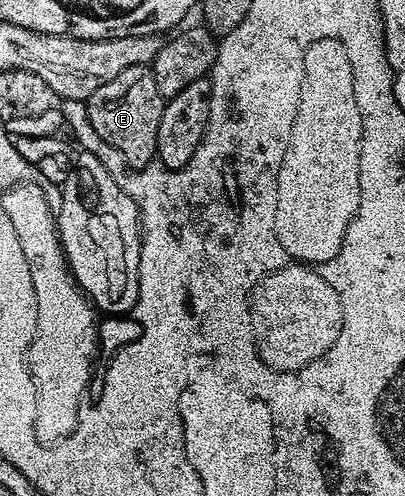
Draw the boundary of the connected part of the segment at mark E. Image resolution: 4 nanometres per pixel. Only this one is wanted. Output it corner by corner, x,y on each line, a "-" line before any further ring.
131,65
131,69
123,69
119,77
111,77
87,100
89,105
89,121
95,133
107,141
125,158
125,166
130,169
148,167
154,162
159,137
159,121
163,117
166,100
155,86
155,77
148,66

